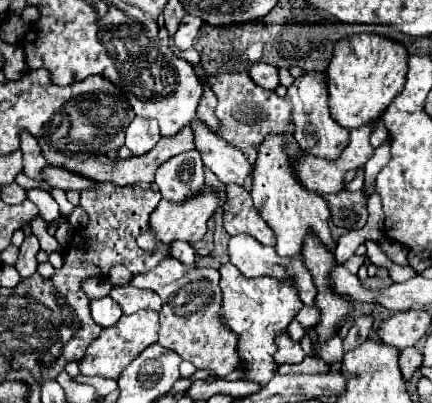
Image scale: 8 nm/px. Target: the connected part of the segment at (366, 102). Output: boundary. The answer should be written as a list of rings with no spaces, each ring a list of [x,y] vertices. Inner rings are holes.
[[[358,34],[344,38],[334,48],[328,74],[328,106],[332,118],[346,130],[376,122],[386,106],[402,92],[406,82],[408,52],[402,44],[376,34]]]

